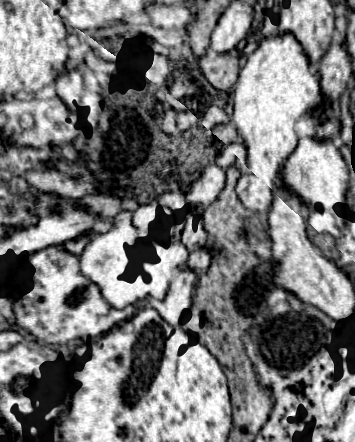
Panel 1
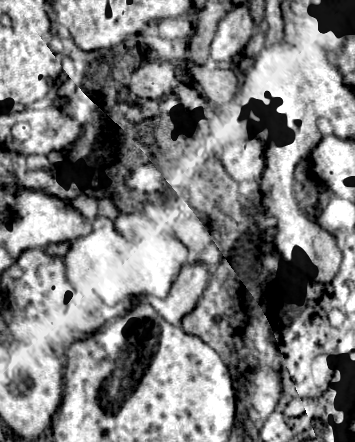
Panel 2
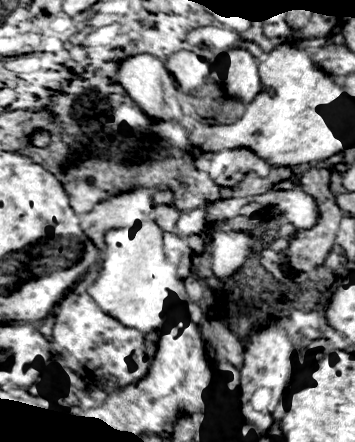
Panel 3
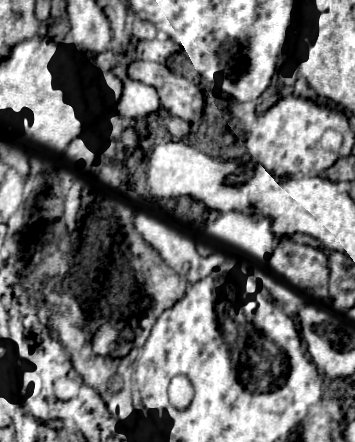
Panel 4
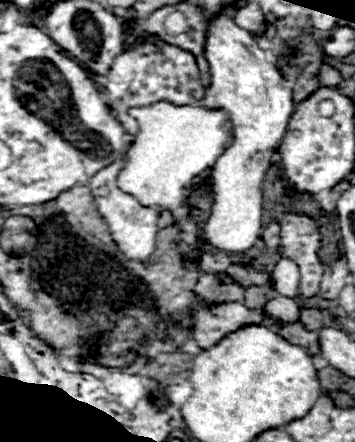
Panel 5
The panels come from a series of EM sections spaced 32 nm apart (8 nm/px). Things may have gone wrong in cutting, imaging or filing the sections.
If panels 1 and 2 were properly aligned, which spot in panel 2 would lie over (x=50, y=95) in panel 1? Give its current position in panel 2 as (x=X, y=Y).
(x=43, y=106)

